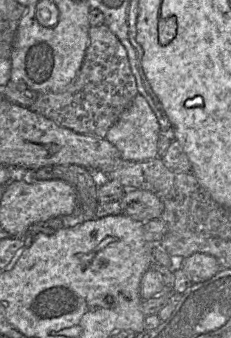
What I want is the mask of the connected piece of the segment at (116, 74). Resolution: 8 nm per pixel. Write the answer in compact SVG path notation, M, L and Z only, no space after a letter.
M103 24L90 26L89 42L84 61L72 83L59 93L38 93L37 99L29 108L76 133L105 138L110 127L116 123L137 94L137 83L131 71L127 51L117 36L107 25Z

